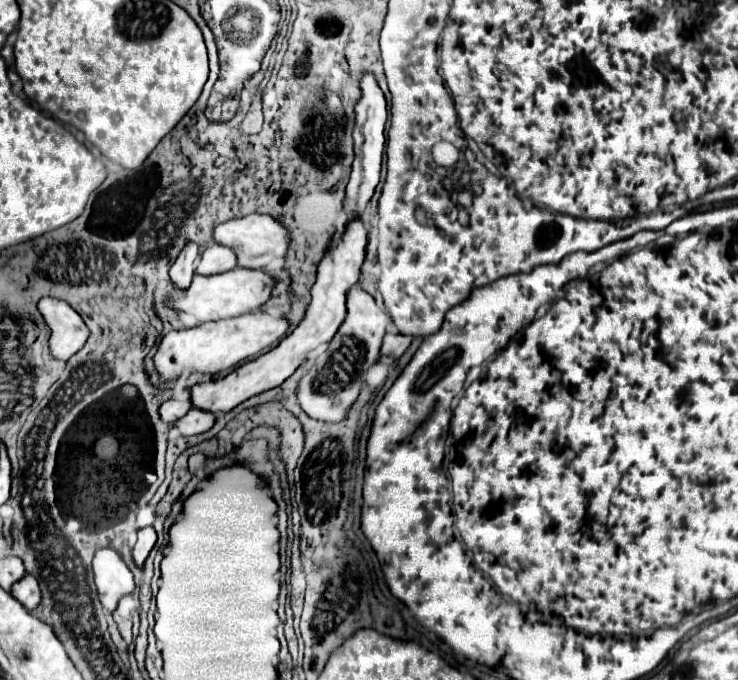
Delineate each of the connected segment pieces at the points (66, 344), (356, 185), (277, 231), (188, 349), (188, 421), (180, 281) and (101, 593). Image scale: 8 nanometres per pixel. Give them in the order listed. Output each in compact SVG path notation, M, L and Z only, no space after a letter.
M44 297L38 303L38 311L42 313L46 325L52 331L48 339L48 347L54 359L66 361L86 343L88 327L66 301Z
M366 73L362 77L360 87L362 87L362 99L356 105L356 125L354 125L356 159L352 165L352 175L350 175L350 183L346 187L346 197L344 197L344 211L346 211L348 221L360 219L364 215L368 201L374 195L374 187L380 181L380 167L382 167L382 155L384 155L384 143L386 143L386 135L384 135L384 123L388 117L386 99L384 99L378 83L374 81L374 77L370 73Z
M258 213L230 219L230 221L216 225L212 231L212 239L218 245L226 245L234 249L238 257L238 267L244 267L244 269L262 269L270 261L284 257L288 243L290 243L288 231L278 221L274 221L270 215L258 215Z
M266 313L240 315L224 321L210 321L196 325L192 329L170 331L162 337L158 351L154 355L154 369L160 375L162 383L172 383L184 373L200 373L206 377L214 377L220 371L228 371L242 363L248 357L256 357L260 351L278 341L288 329L288 321L284 317L270 317Z
M194 407L194 409L190 409L190 413L186 413L186 417L176 421L176 427L182 435L198 435L198 433L210 431L214 423L216 423L214 413Z
M186 243L184 249L180 251L176 263L172 265L170 269L170 277L174 281L176 287L188 287L192 283L192 277L194 277L194 261L198 257L198 245L196 243Z
M98 549L92 567L100 603L106 613L114 613L120 599L134 593L132 571L112 549Z

